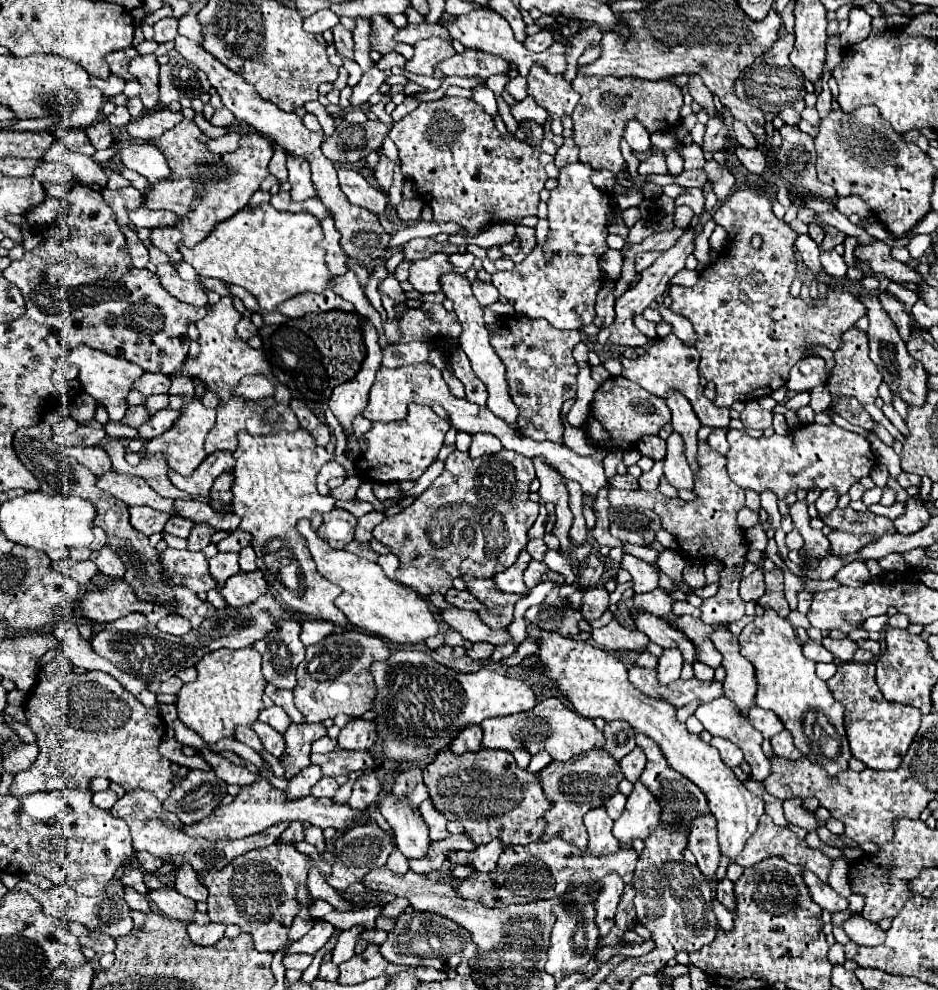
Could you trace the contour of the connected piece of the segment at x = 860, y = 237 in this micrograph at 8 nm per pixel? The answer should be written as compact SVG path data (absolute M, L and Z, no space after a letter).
M833 211L833 213L823 213L823 219L827 219L829 225L833 225L835 229L839 229L841 233L845 235L851 235L851 237L857 237L857 241L863 245L863 243L875 243L875 237L871 237L861 225L857 223L851 223L847 215L839 213L839 211Z

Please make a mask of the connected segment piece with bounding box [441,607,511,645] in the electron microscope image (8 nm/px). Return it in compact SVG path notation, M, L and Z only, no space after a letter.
M443 609L441 611L441 619L451 627L457 629L463 639L469 639L473 643L479 641L489 641L493 645L505 645L511 641L511 635L507 631L507 627L501 629L491 629L489 625L485 625L479 617L477 611L461 611L461 609Z

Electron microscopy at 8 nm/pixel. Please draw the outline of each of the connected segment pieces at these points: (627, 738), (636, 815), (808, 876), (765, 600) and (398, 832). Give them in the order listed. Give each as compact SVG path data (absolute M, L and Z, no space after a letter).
M611 721L603 729L605 735L605 751L615 759L621 761L627 753L635 747L635 731L625 721Z
M637 781L633 793L627 797L623 815L613 825L613 835L621 845L631 845L635 839L647 839L647 835L659 825L659 811L661 807L655 797L641 781Z
M803 871L803 881L807 883L811 897L815 899L815 903L819 903L823 909L835 913L835 911L845 911L849 907L847 899L843 899L835 889L829 887L829 883L821 881L815 873L811 871Z
M775 569L775 571L765 571L765 583L767 589L763 593L761 599L757 599L757 603L763 609L773 609L779 617L787 617L787 599L783 595L783 571Z
M389 795L379 803L379 811L395 831L397 849L407 859L425 859L431 839L417 807L401 803L393 795Z

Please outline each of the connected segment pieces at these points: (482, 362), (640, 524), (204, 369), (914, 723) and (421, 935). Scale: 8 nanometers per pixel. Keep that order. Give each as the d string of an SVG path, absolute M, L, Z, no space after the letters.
M447 273L447 275L441 275L441 287L443 287L443 293L447 295L447 299L451 299L455 303L455 315L459 317L459 323L463 327L461 335L459 335L459 345L461 349L467 353L469 361L471 361L471 367L475 371L475 375L485 383L487 387L487 407L497 415L501 417L505 423L509 423L517 433L519 431L519 425L517 425L517 417L519 417L519 407L513 403L511 395L509 395L509 385L507 385L507 377L505 377L505 365L503 361L499 359L499 355L493 351L491 343L489 343L489 331L485 327L485 321L483 321L483 309L479 305L479 301L475 299L473 295L471 283L467 277L463 277L458 273Z
M611 507L611 535L633 545L651 545L655 541L653 529L661 529L661 519L651 509Z
M221 297L217 305L211 305L211 313L197 323L199 329L199 343L201 343L201 353L191 359L187 357L183 365L171 375L181 375L187 373L191 379L201 379L209 391L219 389L219 386L229 386L231 391L238 385L243 375L262 374L268 378L272 376L272 369L269 363L263 359L261 349L251 349L245 341L241 341L235 333L235 325L241 319L241 313L233 307L231 297Z
M839 663L837 673L827 681L827 687L845 707L845 731L853 757L863 761L869 769L897 769L919 729L921 711L883 697L875 683L875 663Z
M403 913L395 925L395 929L389 933L387 941L381 945L381 953L391 963L399 965L411 965L411 967L435 967L435 969L455 969L461 961L471 959L477 955L477 945L471 939L471 933L463 927L459 927L455 921L437 915L437 913Z

